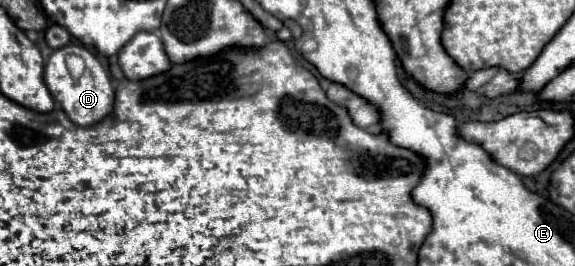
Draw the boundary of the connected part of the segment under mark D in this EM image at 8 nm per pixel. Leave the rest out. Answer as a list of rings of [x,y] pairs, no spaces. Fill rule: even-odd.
[[[69,43],[61,49],[55,49],[49,57],[49,61],[45,63],[45,83],[53,95],[53,99],[57,99],[61,103],[61,109],[67,113],[67,117],[77,123],[77,125],[93,125],[97,121],[101,121],[101,117],[109,115],[113,111],[113,101],[115,101],[115,91],[111,85],[111,77],[109,73],[103,69],[103,65],[97,61],[97,57],[87,51],[83,45],[77,43]],[[75,53],[79,57],[83,57],[85,61],[85,73],[75,81],[71,79],[67,67],[65,67],[65,55]]]

